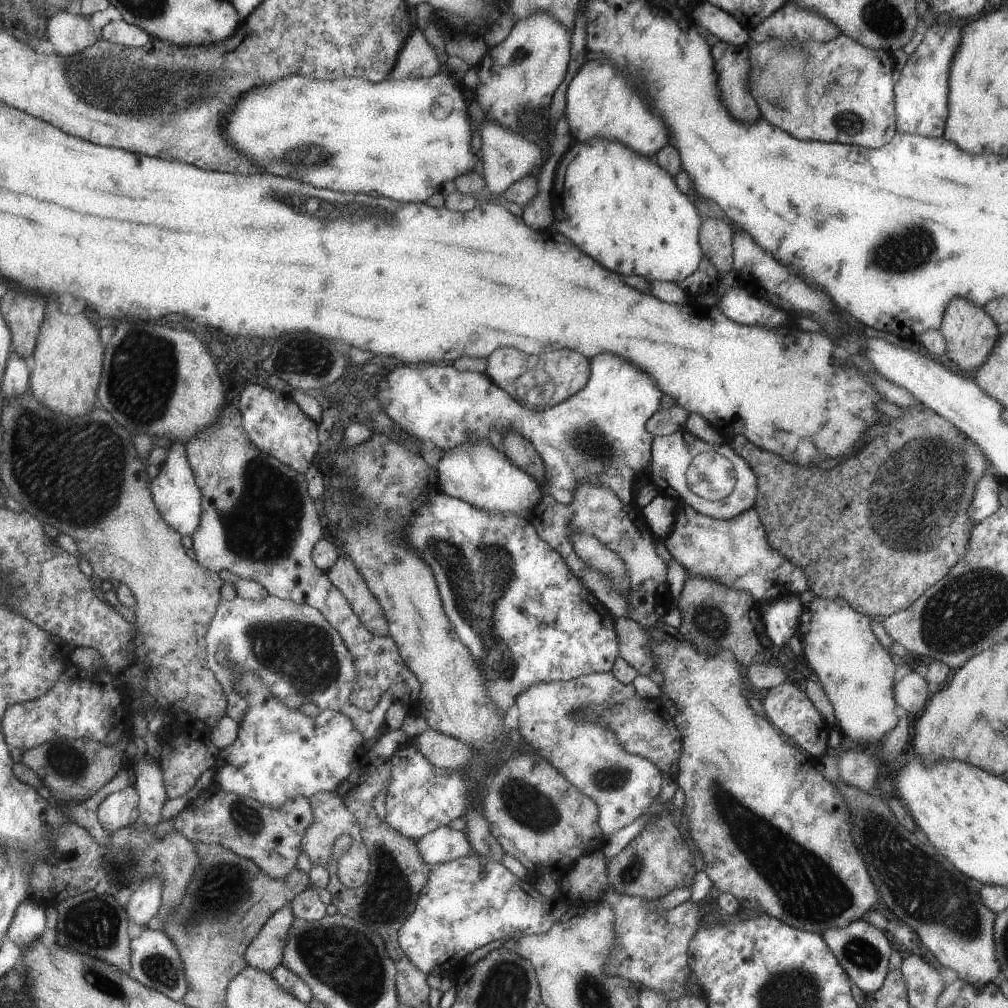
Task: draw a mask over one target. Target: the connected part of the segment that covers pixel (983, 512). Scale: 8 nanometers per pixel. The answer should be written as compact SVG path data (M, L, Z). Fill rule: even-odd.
M985 473L977 482L976 492L972 498L972 504L968 508L968 517L973 524L982 518L993 514L998 506L997 488L999 481L992 474Z

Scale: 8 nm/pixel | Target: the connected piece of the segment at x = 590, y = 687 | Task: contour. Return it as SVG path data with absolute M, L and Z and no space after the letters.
M609 670L567 681L533 684L516 698L518 734L525 744L529 744L530 750L548 760L569 784L596 802L599 824L605 838L633 822L653 804L659 794L661 774L651 760L625 752L607 724L583 720L575 714L580 714L581 708L589 708L592 704L607 708L635 695L631 683L621 683Z

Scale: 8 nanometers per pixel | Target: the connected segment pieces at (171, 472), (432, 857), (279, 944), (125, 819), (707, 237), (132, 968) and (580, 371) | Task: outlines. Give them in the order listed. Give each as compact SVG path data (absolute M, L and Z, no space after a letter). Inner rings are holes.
M172 442L167 448L165 461L151 480L151 491L157 512L164 517L164 521L181 536L191 536L200 524L200 490L187 460L185 445L181 442Z
M447 826L437 827L415 841L421 860L430 866L473 853L472 845L469 844L465 833Z
M289 902L267 920L244 952L247 966L267 973L279 966L283 956L285 932L289 928L289 924L293 922L293 917Z
M134 784L107 795L97 808L100 826L109 833L117 832L139 821L137 817L137 790Z
M707 218L701 224L699 232L701 252L712 260L716 265L718 272L725 272L731 267L731 247L732 234L729 227L731 222L719 220L719 218ZM723 258L727 258L729 262L725 262Z
M143 929L138 936L130 939L129 976L147 988L157 990L171 1000L179 1001L188 990L187 977L184 973L184 963L179 950L171 937L165 936L162 930Z
M511 347L496 348L487 355L484 373L496 382L513 400L527 408L545 410L576 395L585 386L591 371L591 361L580 352L560 348L543 354L526 355Z

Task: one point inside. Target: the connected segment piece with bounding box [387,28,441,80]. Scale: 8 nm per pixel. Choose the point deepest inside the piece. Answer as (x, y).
(417, 59)

